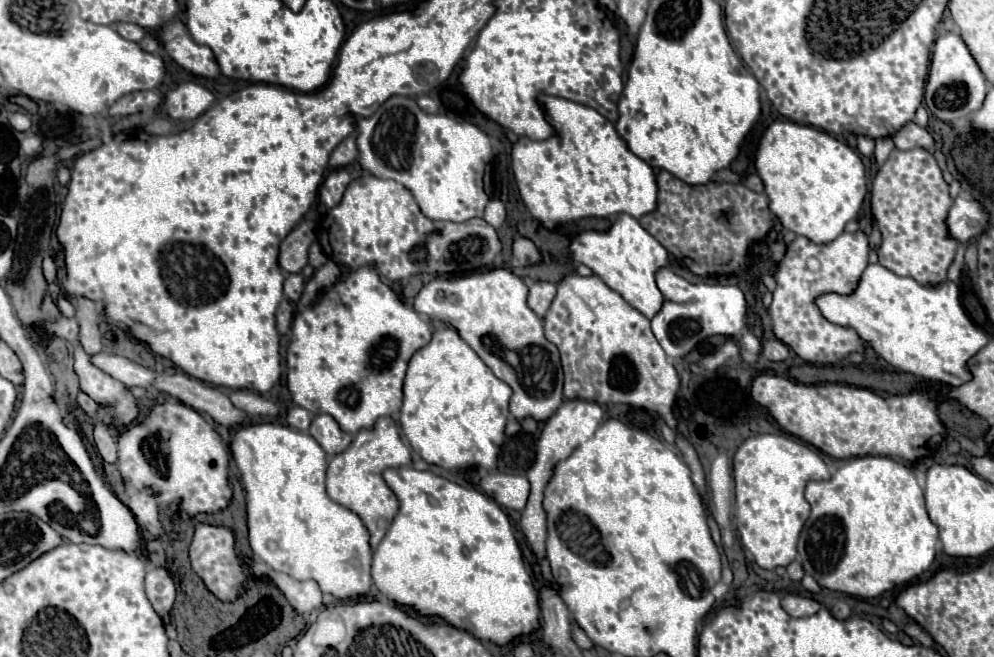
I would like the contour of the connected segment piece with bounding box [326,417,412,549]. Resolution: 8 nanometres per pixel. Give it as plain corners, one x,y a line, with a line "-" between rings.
382,417
376,421
372,429
360,429
354,437
352,445
334,455
328,463
326,475
326,493
332,501
344,505
346,509
358,513
362,523
370,533
370,547
376,549
382,537
386,535
394,515
398,513
398,499
382,479
382,471
388,467
402,467
410,465
412,455
408,445
402,441
400,429
392,417

